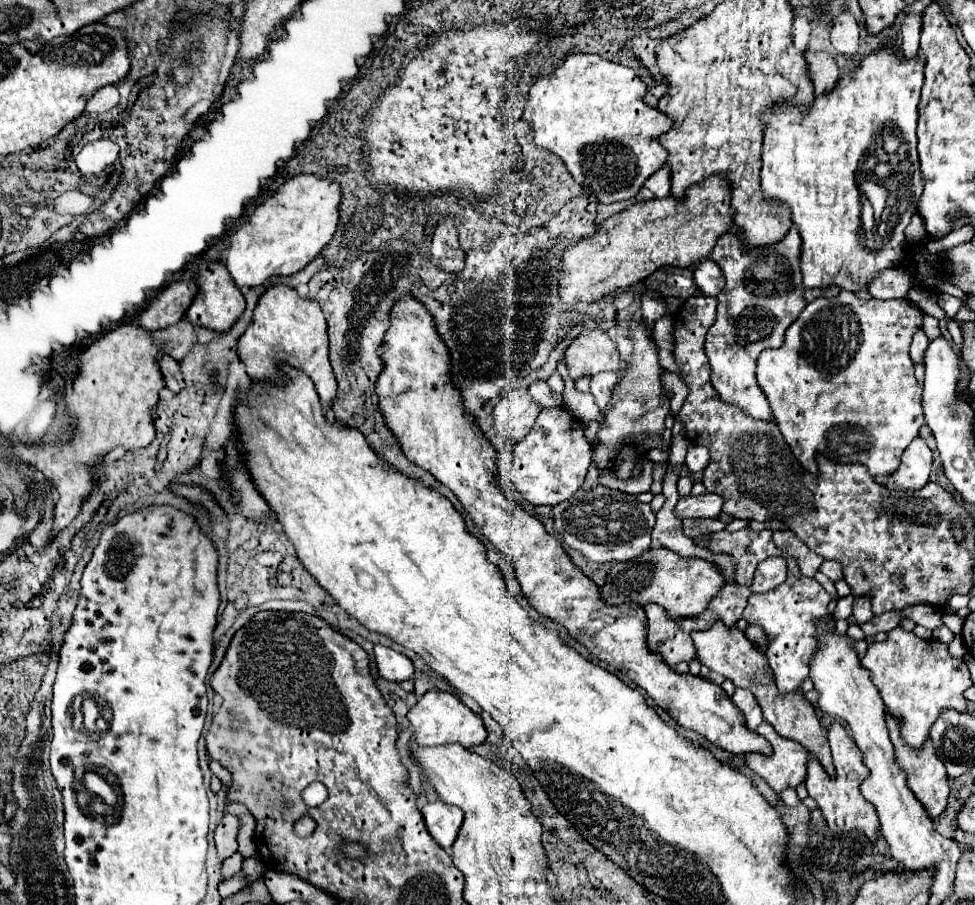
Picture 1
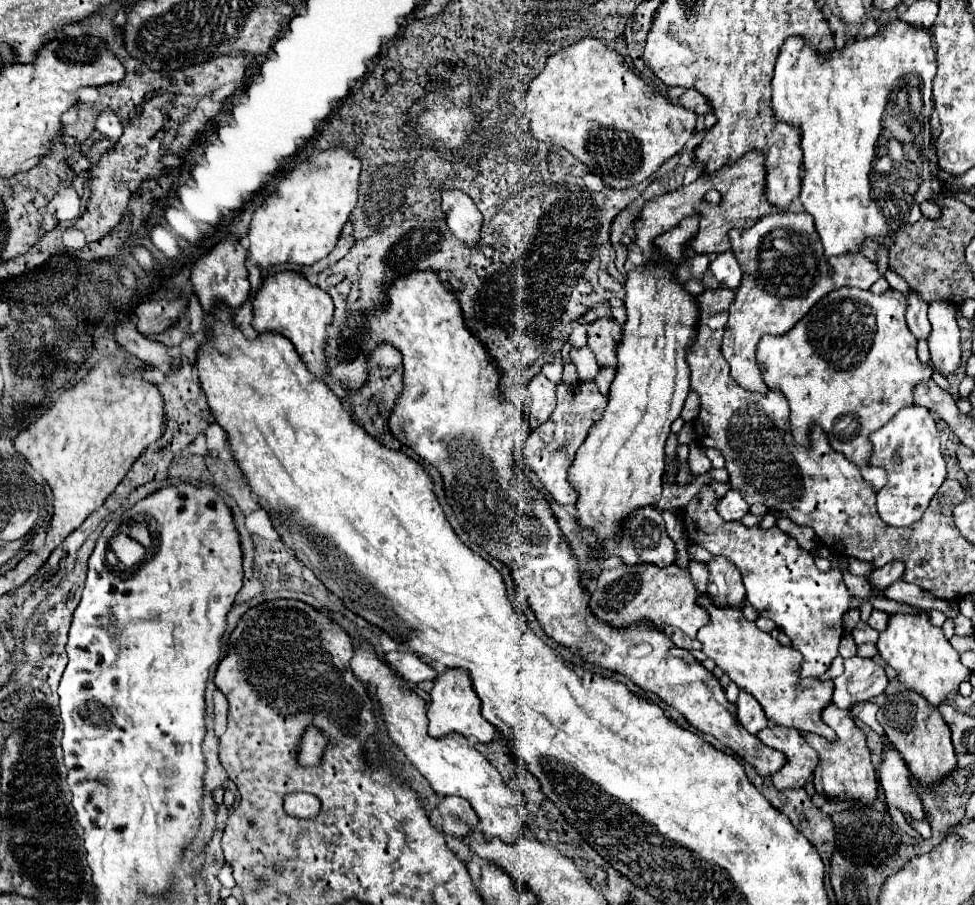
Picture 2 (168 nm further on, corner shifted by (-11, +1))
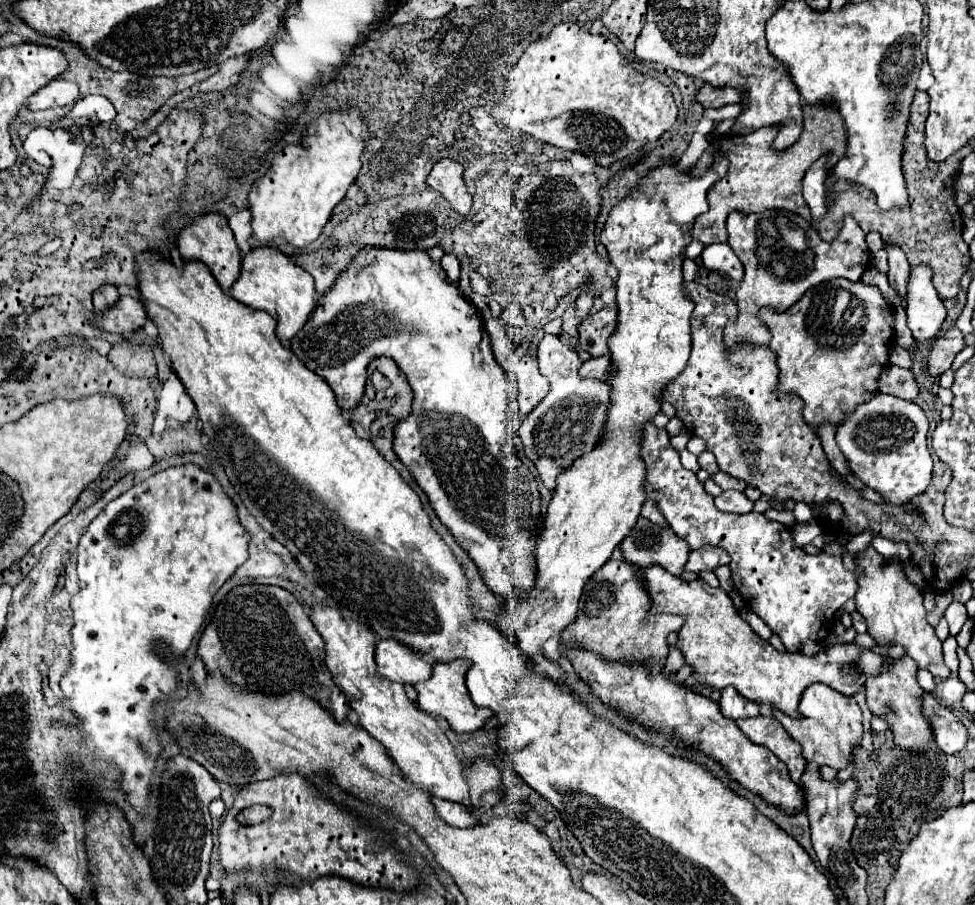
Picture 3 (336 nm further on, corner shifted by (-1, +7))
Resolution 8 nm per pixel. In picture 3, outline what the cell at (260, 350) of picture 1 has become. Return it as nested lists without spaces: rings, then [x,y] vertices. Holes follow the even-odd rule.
[[[257,247],[243,257],[241,275],[239,281],[235,281],[235,285],[231,287],[231,297],[239,303],[245,303],[251,309],[261,309],[275,317],[277,337],[285,347],[291,341],[291,337],[295,337],[297,331],[301,331],[301,327],[307,323],[309,315],[317,307],[317,291],[313,277],[273,247]]]

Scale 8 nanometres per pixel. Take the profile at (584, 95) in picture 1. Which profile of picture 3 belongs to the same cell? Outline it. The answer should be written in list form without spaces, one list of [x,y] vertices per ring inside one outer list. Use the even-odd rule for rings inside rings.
[[[561,23],[551,31],[547,39],[531,43],[519,61],[511,67],[505,91],[511,105],[511,127],[521,129],[535,139],[555,147],[593,157],[601,167],[623,161],[647,143],[659,141],[661,135],[667,133],[677,119],[677,107],[669,87],[653,77],[637,73],[609,39],[603,35],[591,35],[575,23]]]

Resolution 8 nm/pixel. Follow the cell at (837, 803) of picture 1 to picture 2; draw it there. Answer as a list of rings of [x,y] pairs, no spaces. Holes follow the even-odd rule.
[[[829,703],[827,707],[823,707],[821,719],[837,733],[835,741],[827,741],[825,737],[809,733],[809,731],[801,731],[801,735],[819,753],[819,765],[815,769],[817,793],[825,793],[827,797],[831,797],[831,803],[839,803],[849,797],[855,797],[859,801],[855,809],[863,809],[863,807],[873,805],[877,799],[877,777],[875,777],[875,769],[871,763],[871,751],[867,747],[865,735],[855,725],[855,717],[851,711],[853,711],[853,705],[847,709],[839,709],[835,703]]]

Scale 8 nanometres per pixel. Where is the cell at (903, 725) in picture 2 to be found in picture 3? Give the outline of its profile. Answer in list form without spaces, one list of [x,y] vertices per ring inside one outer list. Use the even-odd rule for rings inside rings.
[[[901,657],[893,663],[893,667],[887,671],[885,663],[879,677],[869,677],[865,681],[865,695],[867,695],[867,707],[875,717],[883,717],[893,733],[893,741],[897,747],[907,751],[921,751],[927,749],[933,743],[933,727],[923,715],[923,689],[919,687],[917,679],[917,665],[911,663],[909,657]]]

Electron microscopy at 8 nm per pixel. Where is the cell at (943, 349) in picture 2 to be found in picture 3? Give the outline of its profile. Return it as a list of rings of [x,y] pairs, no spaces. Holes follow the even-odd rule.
[[[927,267],[911,269],[905,311],[907,325],[913,331],[915,341],[931,343],[947,317],[947,309],[931,283],[931,269]]]

